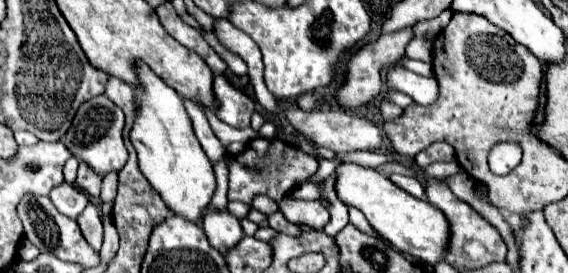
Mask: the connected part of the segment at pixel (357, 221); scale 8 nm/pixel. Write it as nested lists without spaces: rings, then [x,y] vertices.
[[[354,207],[348,208],[349,222],[351,222],[355,227],[360,229],[363,233],[372,235],[373,237],[379,237],[373,230],[371,225],[368,223],[367,219],[364,217],[361,211]]]

